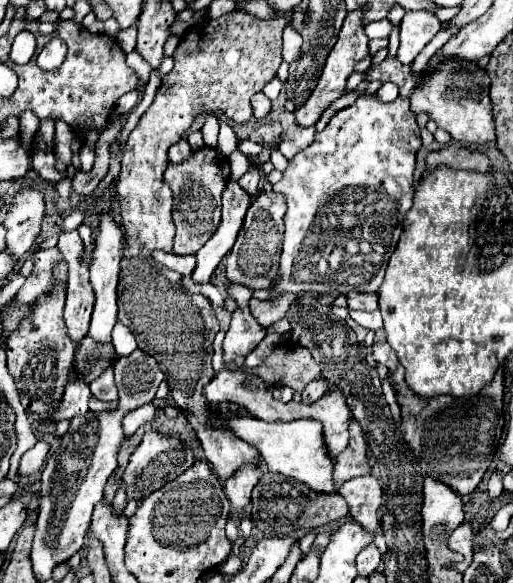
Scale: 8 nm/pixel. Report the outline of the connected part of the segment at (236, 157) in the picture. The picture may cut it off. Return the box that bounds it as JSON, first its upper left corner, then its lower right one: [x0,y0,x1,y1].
[228,148,250,180]

